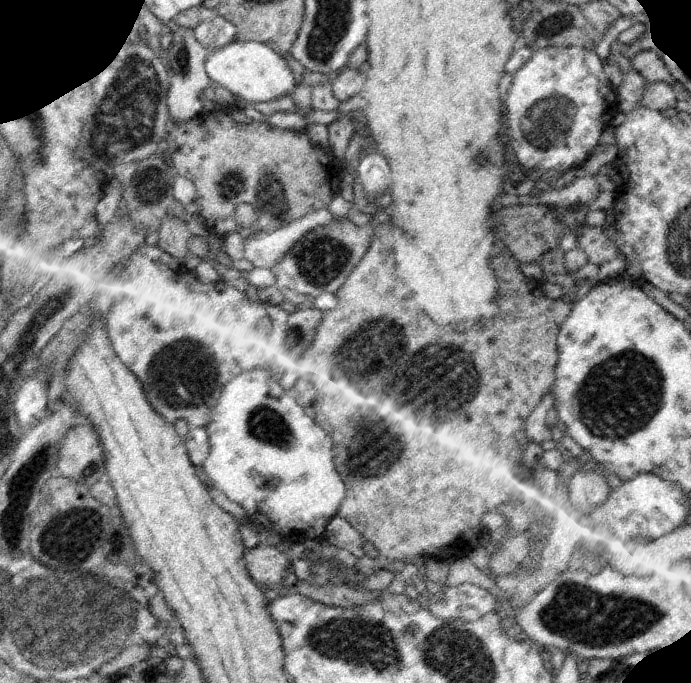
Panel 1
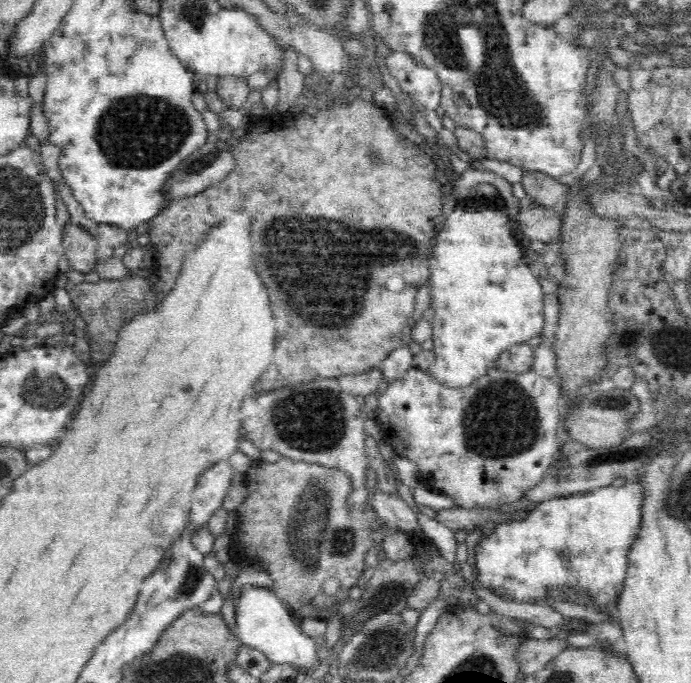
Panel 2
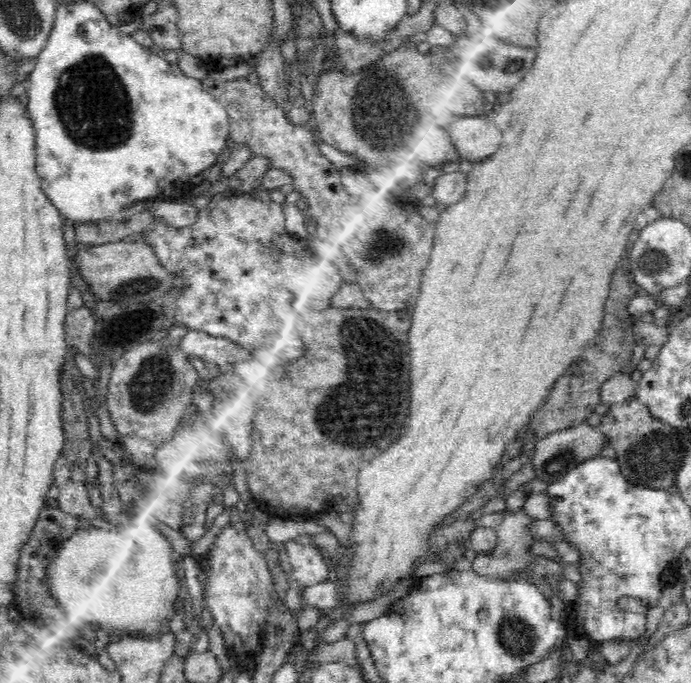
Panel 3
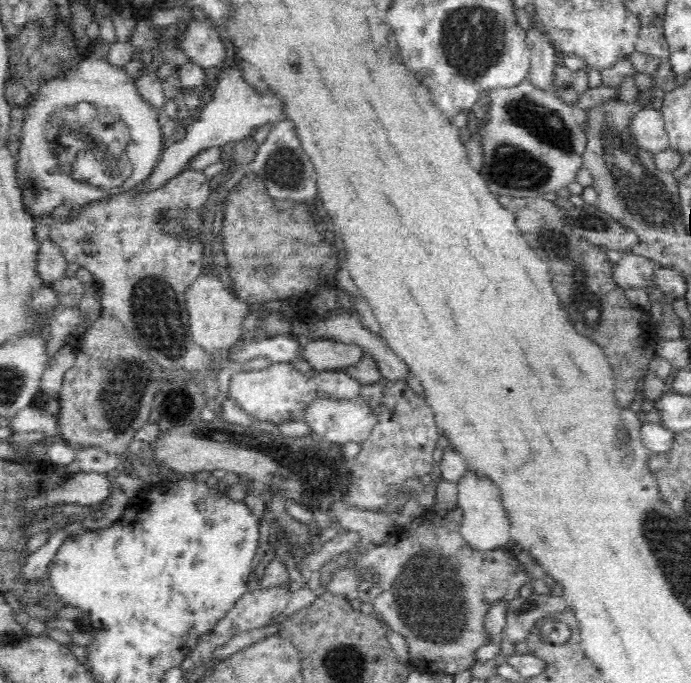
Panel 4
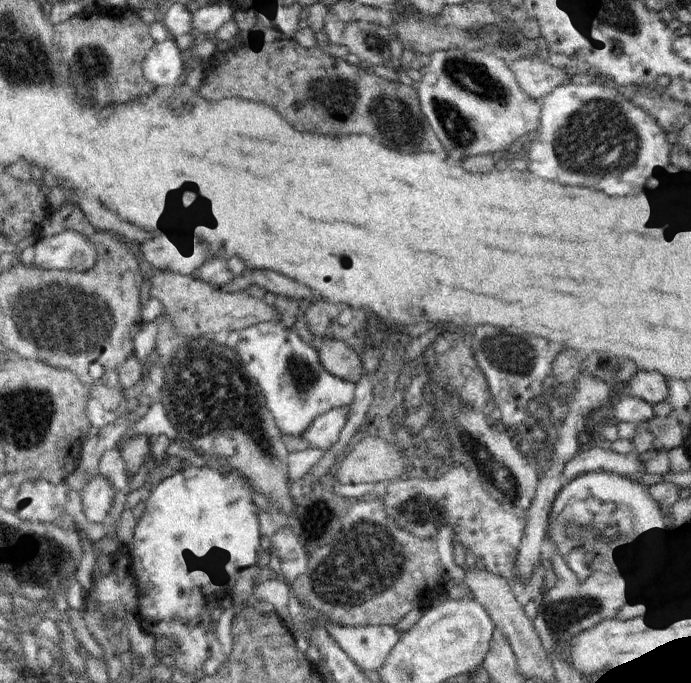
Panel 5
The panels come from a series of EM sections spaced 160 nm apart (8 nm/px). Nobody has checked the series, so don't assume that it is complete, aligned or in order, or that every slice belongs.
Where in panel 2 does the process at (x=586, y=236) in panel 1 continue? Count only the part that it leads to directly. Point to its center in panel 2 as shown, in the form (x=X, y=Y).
(x=80, y=247)

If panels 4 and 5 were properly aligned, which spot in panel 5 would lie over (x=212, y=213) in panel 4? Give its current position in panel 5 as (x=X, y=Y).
(x=505, y=435)

